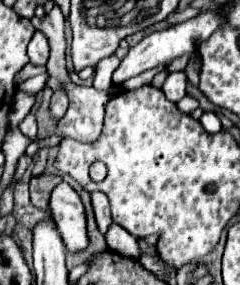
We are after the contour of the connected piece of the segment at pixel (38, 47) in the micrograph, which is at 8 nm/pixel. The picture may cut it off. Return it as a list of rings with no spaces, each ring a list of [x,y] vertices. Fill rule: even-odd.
[[[35,32],[29,42],[29,58],[31,58],[31,64],[41,64],[41,66],[47,64],[49,42],[45,40],[45,36],[41,36],[41,32]]]

